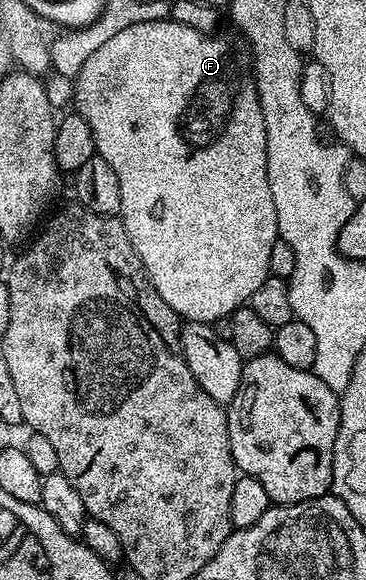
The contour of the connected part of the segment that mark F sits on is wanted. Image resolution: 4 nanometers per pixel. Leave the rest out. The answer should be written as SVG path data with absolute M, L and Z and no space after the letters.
M171 17L146 21L138 25L130 25L130 29L122 29L122 33L114 33L114 37L110 37L110 41L106 41L106 45L102 45L96 52L90 53L90 57L86 57L79 75L75 76L74 79L74 83L76 83L75 110L86 121L90 133L94 133L96 154L103 157L106 165L110 165L110 169L114 169L115 175L118 176L118 189L122 189L122 205L120 206L118 215L124 221L124 228L130 237L130 245L134 249L136 256L140 259L140 264L143 265L144 271L148 274L148 279L154 285L158 297L162 297L162 301L166 301L166 305L170 305L170 309L177 317L190 323L214 324L217 321L224 321L231 316L237 307L247 304L251 300L253 293L258 290L258 285L262 285L262 281L270 278L268 273L270 269L270 249L278 242L278 213L274 213L274 197L270 197L270 181L266 173L266 127L264 125L264 118L262 117L262 105L258 101L256 77L252 74L252 56L248 40L243 37L237 37L235 34L232 34L233 36L218 34L204 34L184 24L176 23Z

